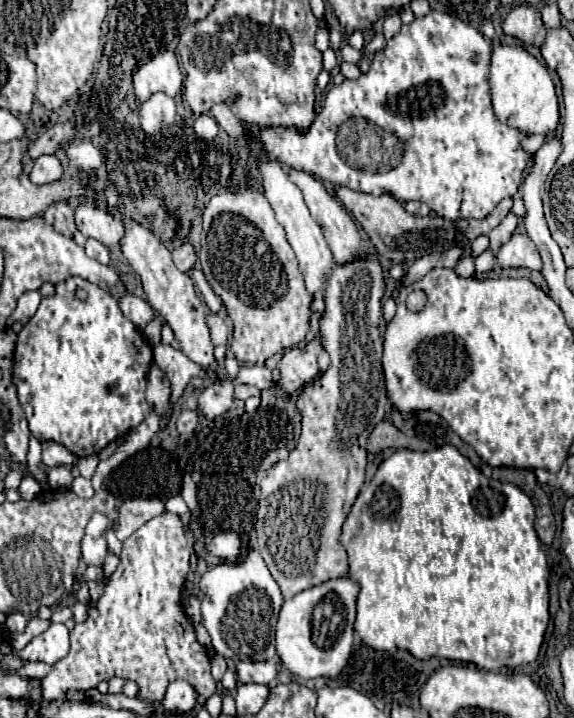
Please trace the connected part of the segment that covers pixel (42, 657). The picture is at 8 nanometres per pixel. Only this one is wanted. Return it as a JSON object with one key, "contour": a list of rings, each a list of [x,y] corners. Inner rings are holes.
{"contour":[[[52,624],[44,634],[32,638],[26,648],[18,652],[20,658],[28,662],[46,662],[54,664],[60,658],[64,658],[70,650],[70,638],[68,638],[68,628],[64,624]]]}

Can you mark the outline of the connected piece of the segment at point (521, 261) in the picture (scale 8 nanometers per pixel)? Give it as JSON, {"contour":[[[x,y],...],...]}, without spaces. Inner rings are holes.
{"contour":[[[514,232],[512,238],[498,250],[496,254],[500,268],[530,268],[530,270],[542,270],[542,258],[538,254],[538,248],[524,232]]]}

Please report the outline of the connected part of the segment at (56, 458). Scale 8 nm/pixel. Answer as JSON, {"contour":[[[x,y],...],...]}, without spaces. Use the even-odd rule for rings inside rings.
{"contour":[[[42,442],[42,466],[54,468],[54,466],[74,466],[78,458],[62,444],[58,442]]]}

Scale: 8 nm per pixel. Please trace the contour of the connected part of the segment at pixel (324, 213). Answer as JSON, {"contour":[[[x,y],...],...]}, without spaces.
{"contour":[[[294,168],[288,170],[288,178],[302,190],[304,202],[306,202],[310,214],[312,214],[312,216],[316,218],[316,222],[320,224],[320,228],[322,228],[322,232],[324,232],[324,236],[326,236],[326,242],[328,242],[328,246],[330,246],[330,250],[332,250],[332,254],[334,254],[334,260],[336,260],[338,264],[346,264],[346,262],[350,262],[350,260],[362,256],[364,250],[362,250],[362,246],[360,246],[360,234],[358,234],[358,230],[356,230],[354,218],[346,212],[346,208],[342,206],[342,202],[338,202],[338,198],[336,198],[330,190],[326,190],[326,186],[322,184],[322,180],[318,180],[318,178],[316,178],[314,174],[310,174],[310,172],[294,170]]]}

